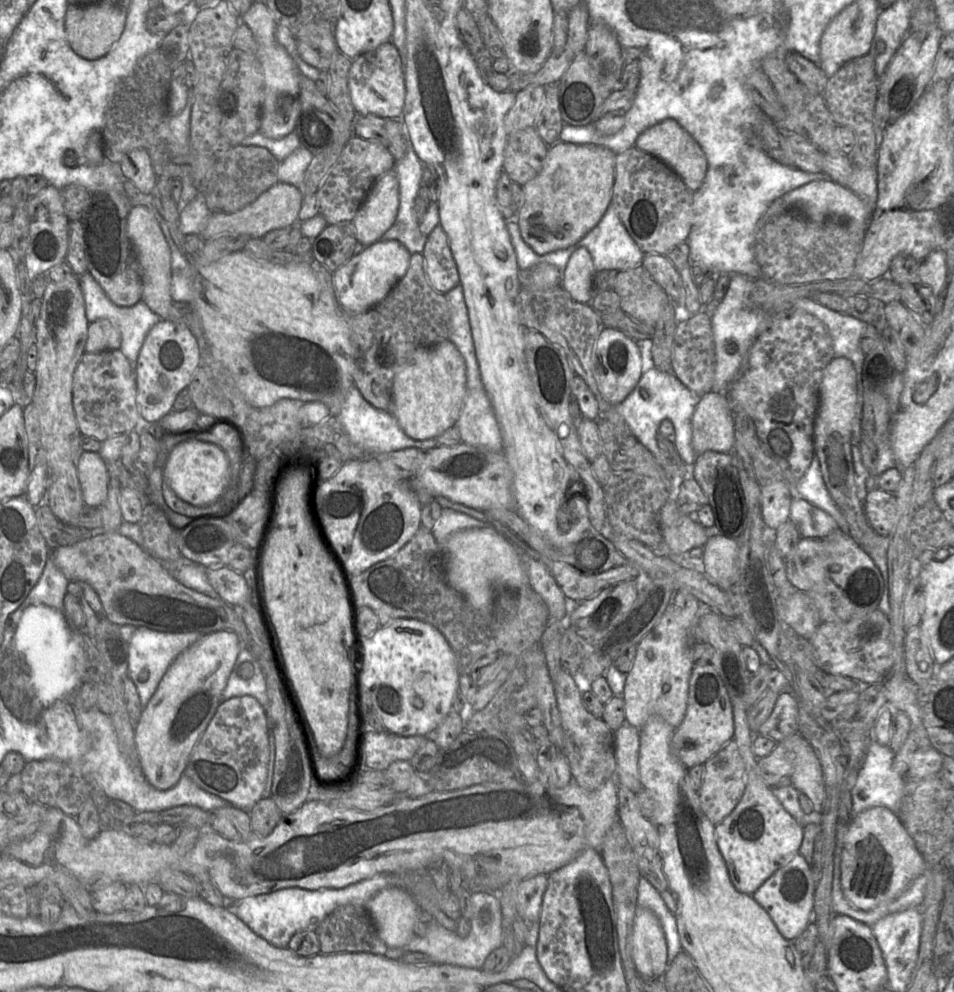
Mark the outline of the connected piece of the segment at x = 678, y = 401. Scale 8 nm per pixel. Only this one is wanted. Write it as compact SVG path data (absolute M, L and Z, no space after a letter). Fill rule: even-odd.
M655 367L643 372L638 384L627 398L614 406L626 424L631 429L638 441L646 447L664 468L673 482L680 484L685 479L684 468L674 465L660 450L658 446L657 432L659 424L664 419L669 419L674 425L674 444L685 463L692 466L696 459L696 453L692 446L692 415L702 397L687 388L672 372L663 372Z

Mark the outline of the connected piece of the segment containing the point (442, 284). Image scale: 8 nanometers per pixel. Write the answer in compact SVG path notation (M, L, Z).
M440 224L428 236L422 255L427 279L435 291L445 294L460 284L448 237Z

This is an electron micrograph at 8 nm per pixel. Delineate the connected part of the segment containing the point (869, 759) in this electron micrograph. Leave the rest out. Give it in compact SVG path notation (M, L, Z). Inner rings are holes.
M874 738L868 746L868 751L854 787L852 796L852 818L862 811L875 806L884 806L898 813L902 799L906 794L906 779L900 777L893 769L894 752L889 745L881 745Z

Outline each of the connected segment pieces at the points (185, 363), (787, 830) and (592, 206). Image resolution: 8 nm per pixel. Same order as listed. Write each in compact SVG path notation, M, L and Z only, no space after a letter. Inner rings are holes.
M159 320L147 333L135 369L138 414L149 423L158 423L173 411L178 393L187 389L201 365L198 342L189 328L172 320Z
M756 762L752 771L748 771L740 801L728 816L715 825L717 846L730 881L743 894L752 895L799 852L802 843L804 826L783 808L771 788L761 780Z
M557 141L549 146L540 172L522 186L524 201L515 219L523 240L538 254L567 248L576 244L593 229L612 201L616 155L607 147Z

